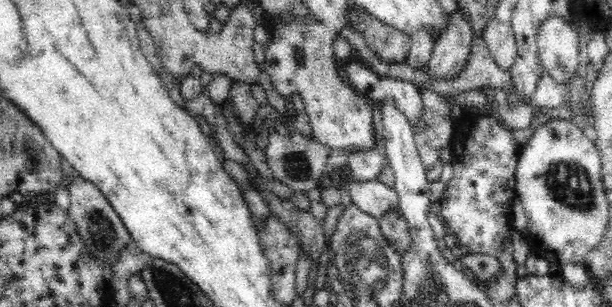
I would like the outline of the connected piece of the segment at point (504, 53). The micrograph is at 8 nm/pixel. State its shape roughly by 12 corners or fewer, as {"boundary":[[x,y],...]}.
{"boundary":[[490,19],[482,39],[500,68],[518,57],[510,23]]}

